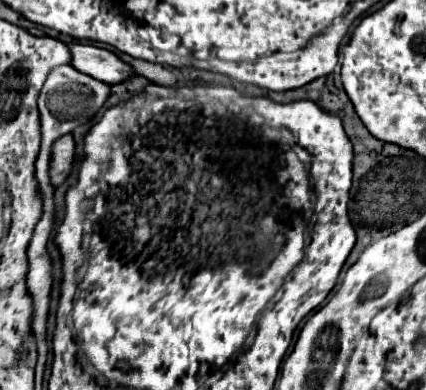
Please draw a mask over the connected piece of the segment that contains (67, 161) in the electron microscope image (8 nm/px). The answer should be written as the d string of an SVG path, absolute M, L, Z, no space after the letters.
M71 135L59 137L53 147L51 147L51 165L49 165L49 179L51 185L61 185L73 165L73 155L75 155L75 141Z

